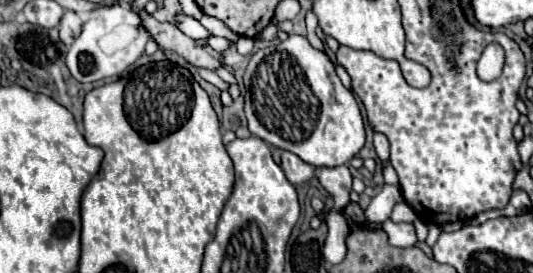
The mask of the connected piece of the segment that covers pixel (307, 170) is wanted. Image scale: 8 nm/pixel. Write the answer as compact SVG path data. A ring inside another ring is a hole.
M283 152L281 154L281 168L283 168L287 180L293 186L303 186L303 184L307 184L315 176L315 168L309 166L309 164L305 164L303 160L299 160L291 152Z

